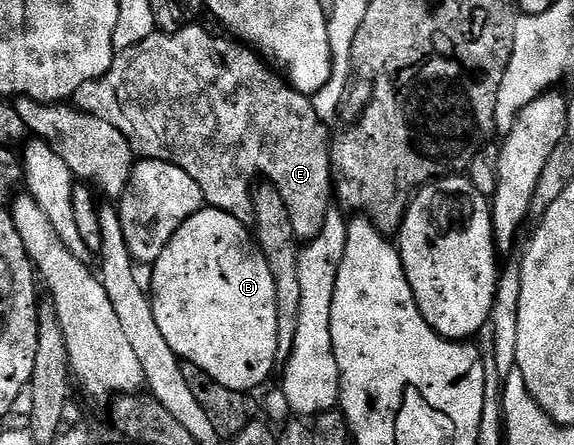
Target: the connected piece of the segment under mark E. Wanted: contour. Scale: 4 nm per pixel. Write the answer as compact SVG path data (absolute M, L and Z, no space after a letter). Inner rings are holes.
M186 25L179 33L171 33L170 35L155 33L151 37L147 37L147 41L143 41L126 51L114 54L113 64L108 73L95 81L87 81L87 85L83 85L73 94L72 102L82 111L91 113L103 121L111 121L111 125L115 125L115 129L119 129L119 133L123 133L123 137L127 137L127 141L133 146L134 152L141 159L167 161L171 165L183 169L197 182L208 206L231 213L236 219L240 220L252 216L253 201L251 192L255 186L255 180L260 177L262 180L273 183L275 189L283 197L283 201L287 205L287 213L291 217L291 225L295 225L298 240L308 241L313 239L323 229L325 218L328 217L331 204L335 199L333 170L331 169L331 157L329 156L330 132L328 130L325 132L326 124L318 117L317 110L313 107L312 98L296 91L256 50L250 49L248 46L242 45L229 37L217 38L211 36L210 33L204 32L201 25L195 25L195 27Z

